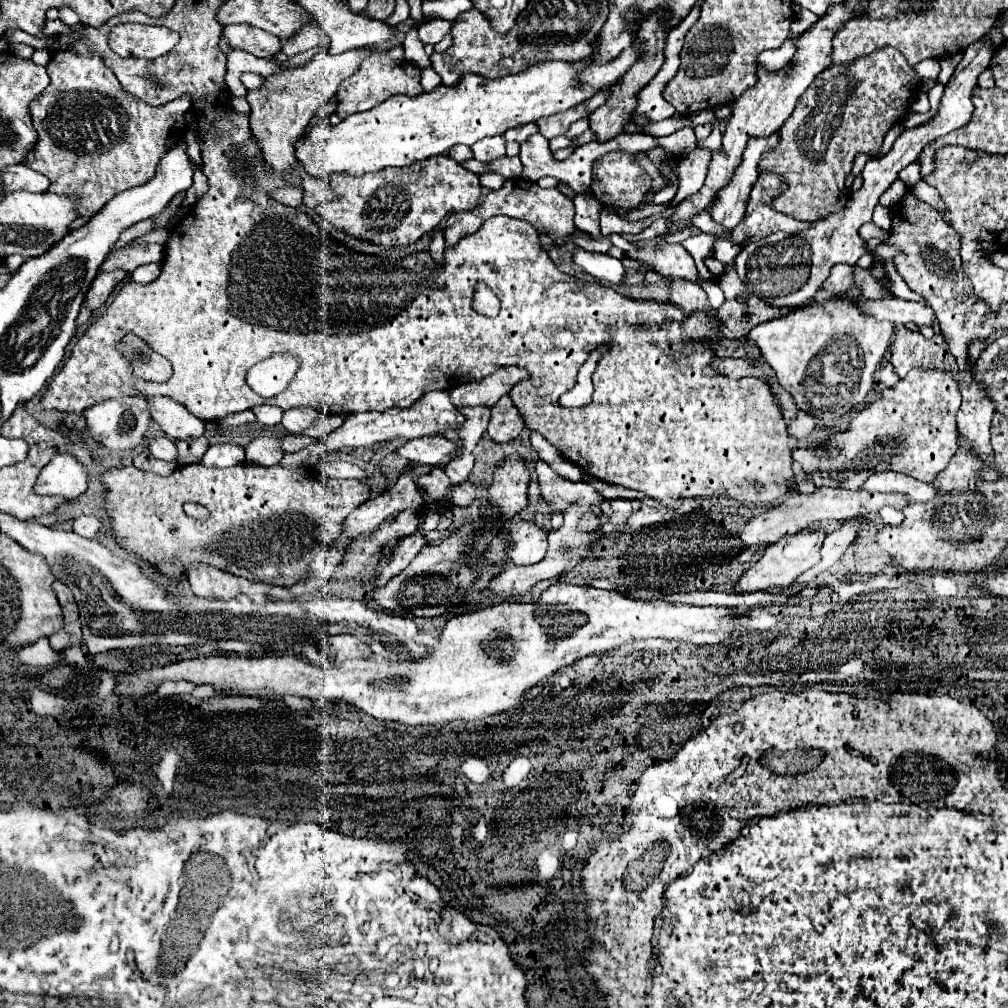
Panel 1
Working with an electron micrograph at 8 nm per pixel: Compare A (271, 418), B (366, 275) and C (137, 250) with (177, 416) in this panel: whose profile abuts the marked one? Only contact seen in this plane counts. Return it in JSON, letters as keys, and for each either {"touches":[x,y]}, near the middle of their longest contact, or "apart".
{"A":"apart","B":{"touches":[180,404]},"C":"apart"}

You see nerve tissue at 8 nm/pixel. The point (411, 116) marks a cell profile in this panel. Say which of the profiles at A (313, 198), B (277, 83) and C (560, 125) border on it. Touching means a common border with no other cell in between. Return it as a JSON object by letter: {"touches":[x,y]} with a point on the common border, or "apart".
{"A":{"touches":[317,177]},"B":{"touches":[295,146]},"C":{"touches":[558,112]}}

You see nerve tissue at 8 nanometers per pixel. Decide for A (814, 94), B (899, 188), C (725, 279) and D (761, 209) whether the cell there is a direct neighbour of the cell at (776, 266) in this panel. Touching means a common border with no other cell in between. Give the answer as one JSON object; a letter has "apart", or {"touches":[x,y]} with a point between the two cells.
{"A":{"touches":[833,212]},"B":{"touches":[886,189]},"C":{"touches":[741,280]},"D":{"touches":[758,239]}}

